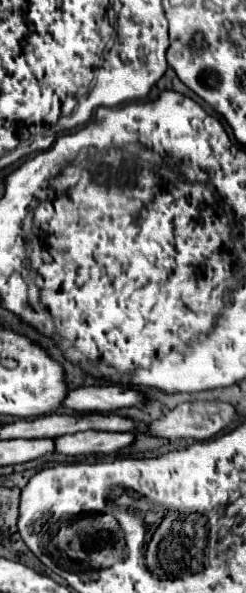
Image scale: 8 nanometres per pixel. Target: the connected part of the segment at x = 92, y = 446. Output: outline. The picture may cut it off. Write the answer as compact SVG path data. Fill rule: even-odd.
M81 431L55 439L57 453L83 455L83 453L113 453L135 443L135 433L107 433L107 431Z

